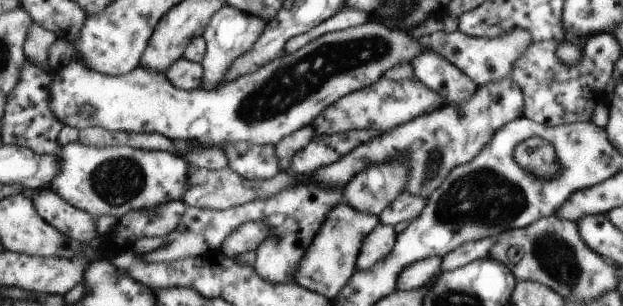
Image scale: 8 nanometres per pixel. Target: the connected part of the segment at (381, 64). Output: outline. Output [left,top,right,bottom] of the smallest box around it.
[50,21,529,147]

